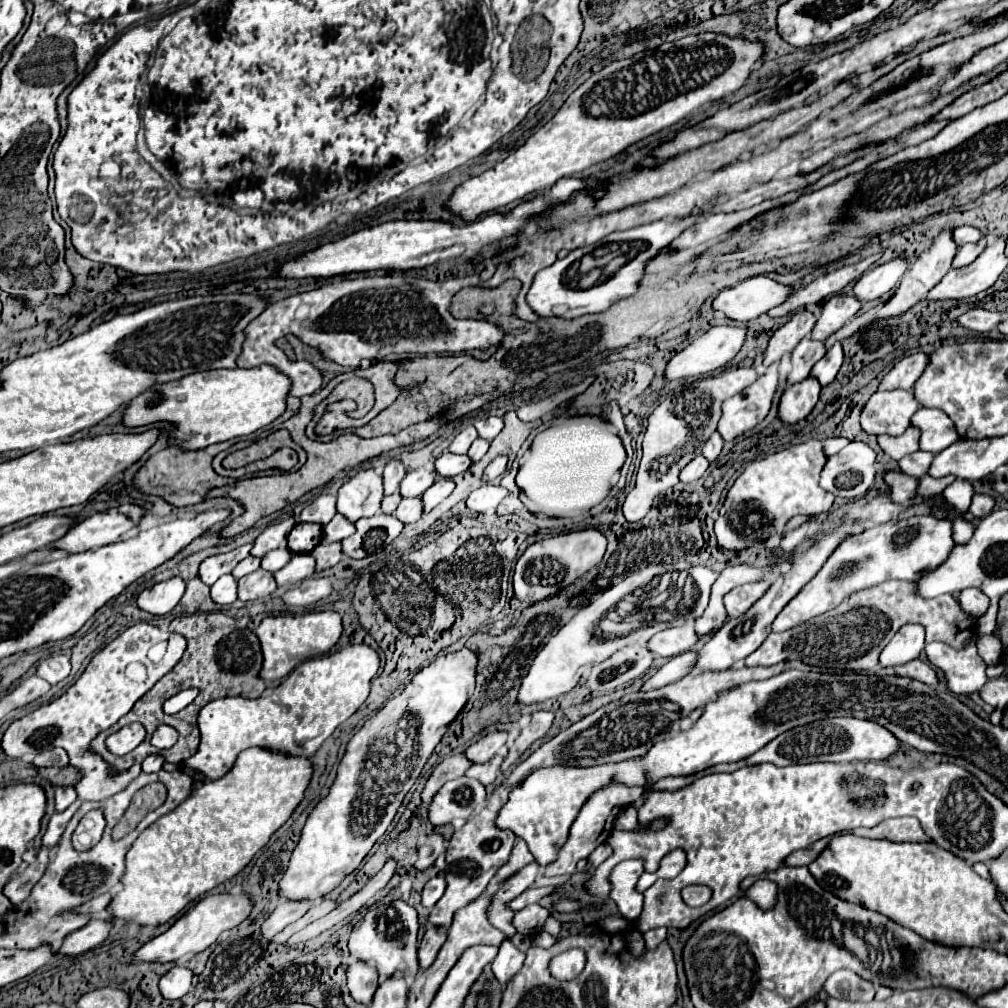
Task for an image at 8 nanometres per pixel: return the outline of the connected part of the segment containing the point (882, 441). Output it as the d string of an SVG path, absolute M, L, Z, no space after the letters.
M910 426L902 436L878 436L878 444L892 460L900 460L902 456L918 450L918 438L920 430Z

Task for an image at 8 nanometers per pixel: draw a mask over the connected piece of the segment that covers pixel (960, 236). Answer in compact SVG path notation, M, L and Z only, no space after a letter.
M956 226L956 228L952 230L952 238L954 238L954 242L956 242L958 246L962 246L962 244L966 244L966 242L976 242L978 238L982 238L982 234L980 234L980 230L974 228L974 226Z

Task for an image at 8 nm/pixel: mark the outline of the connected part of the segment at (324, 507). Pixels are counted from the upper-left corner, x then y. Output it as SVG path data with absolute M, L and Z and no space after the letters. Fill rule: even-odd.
M322 494L302 510L300 518L302 518L302 522L317 523L324 526L334 518L334 514L336 514L336 496Z

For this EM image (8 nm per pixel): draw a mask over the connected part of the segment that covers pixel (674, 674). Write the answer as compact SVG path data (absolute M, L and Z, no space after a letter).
M694 650L670 658L670 660L642 686L642 690L662 688L662 686L666 686L666 684L672 684L672 682L684 678L686 674L690 674L690 672L694 670L696 658L698 658L698 652L694 652Z

